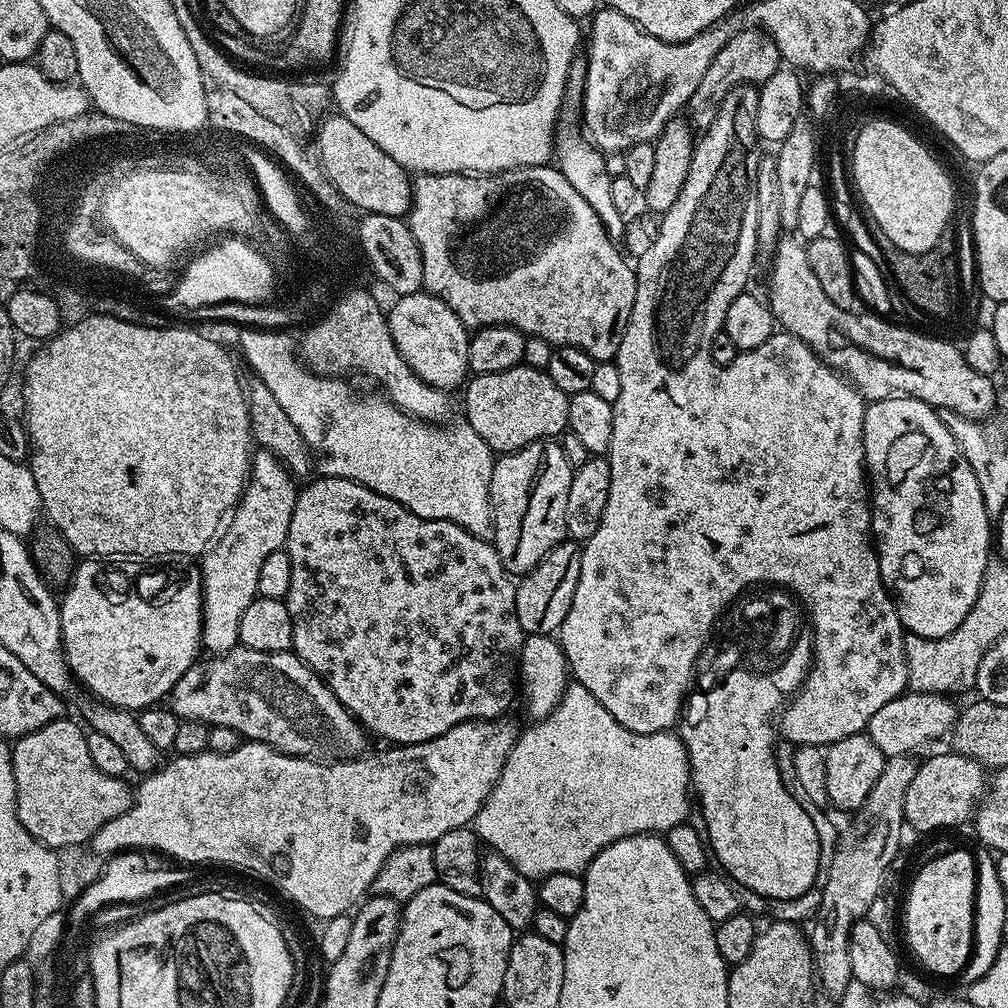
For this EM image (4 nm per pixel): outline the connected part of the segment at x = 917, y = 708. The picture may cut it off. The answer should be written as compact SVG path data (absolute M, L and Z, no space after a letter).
M905 691L904 695L886 702L882 710L870 718L866 735L882 750L885 758L890 756L912 756L919 748L932 744L951 733L956 724L958 708L951 704L947 695L939 692Z

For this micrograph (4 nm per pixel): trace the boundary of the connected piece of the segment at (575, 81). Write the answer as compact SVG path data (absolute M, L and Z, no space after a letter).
M577 58L572 61L568 77L566 78L566 86L564 87L564 106L563 106L563 123L568 123L564 128L564 134L555 139L554 142L554 160L560 169L560 173L566 178L566 182L570 182L570 186L574 186L574 190L578 190L578 194L582 194L582 198L586 198L586 202L590 202L590 206L594 209L594 214L598 214L598 222L602 222L602 226L606 230L606 234L611 240L623 241L624 228L626 222L622 218L622 214L618 214L618 209L614 207L614 201L610 186L612 185L612 177L606 172L605 153L599 148L593 146L584 135L581 125L577 123L578 116L572 111L579 109L584 102L584 87L586 86L586 66L587 59Z

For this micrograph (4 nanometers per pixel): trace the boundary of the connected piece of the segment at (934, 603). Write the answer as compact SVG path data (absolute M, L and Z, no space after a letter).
M895 396L885 400L871 401L864 409L864 467L870 481L870 503L872 506L872 538L880 567L880 580L888 589L896 602L896 613L905 633L922 638L946 638L962 626L962 618L970 614L974 602L980 593L984 575L990 563L988 551L994 548L994 524L986 514L986 504L982 502L982 490L978 487L978 478L974 478L974 470L970 470L970 462L958 450L958 442L954 442L954 434L946 430L946 422L942 422L940 412L926 402L909 396Z

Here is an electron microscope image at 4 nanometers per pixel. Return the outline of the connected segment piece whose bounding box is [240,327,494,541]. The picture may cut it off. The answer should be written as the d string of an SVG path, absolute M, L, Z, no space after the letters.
M245 327L241 332L240 348L252 367L251 375L265 383L286 410L315 453L319 475L353 480L406 506L418 518L454 522L480 540L492 540L490 474L494 453L467 422L441 426L408 416L383 395L348 396L343 379L319 376L304 367L287 331Z

